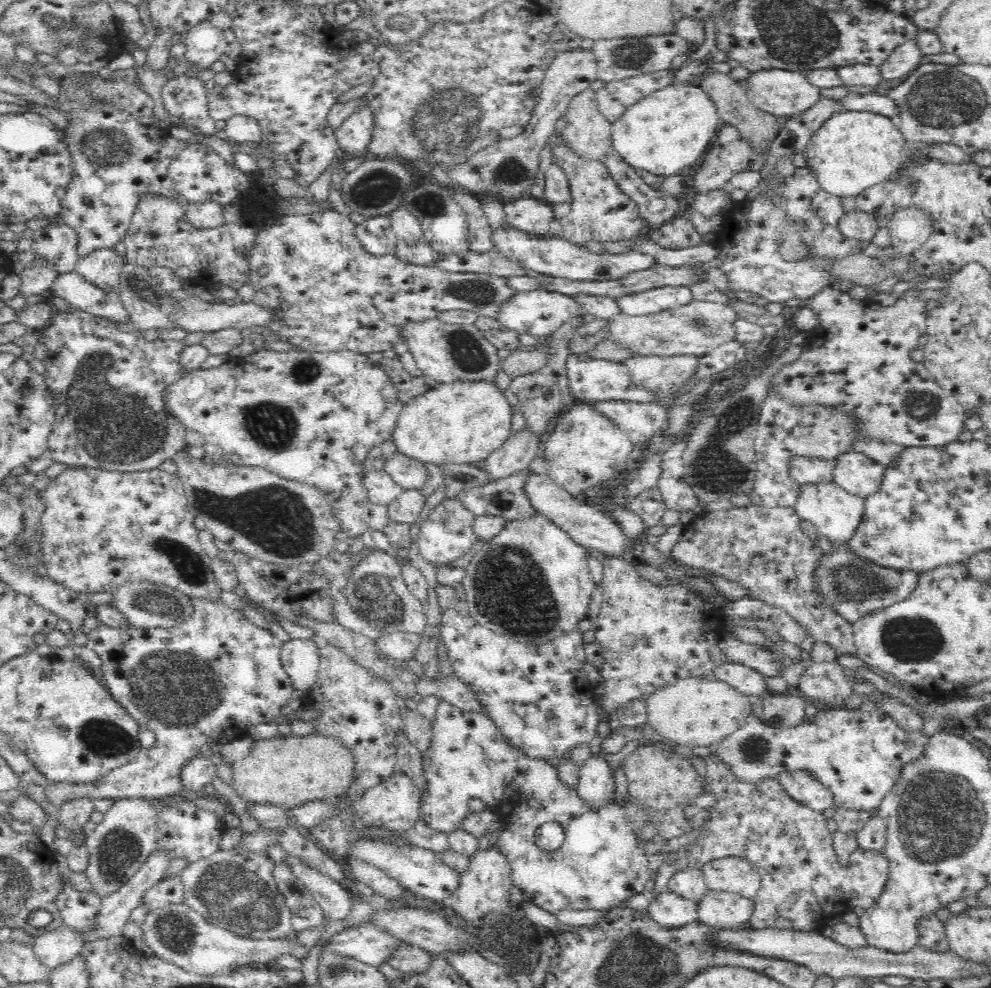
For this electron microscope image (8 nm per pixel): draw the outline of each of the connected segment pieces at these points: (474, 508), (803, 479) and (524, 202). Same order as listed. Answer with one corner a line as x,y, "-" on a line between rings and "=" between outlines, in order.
529,466
524,467
494,483
456,491
453,498
474,516
527,517
533,506
524,486
532,474
=
795,459
790,468
790,476
801,485
828,484
834,482
837,459
=
539,195
504,203
507,226
530,236
549,236
554,218
551,204

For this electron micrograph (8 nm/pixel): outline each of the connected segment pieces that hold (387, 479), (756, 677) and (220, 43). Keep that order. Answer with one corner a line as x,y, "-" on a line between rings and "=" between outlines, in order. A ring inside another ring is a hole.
381,466
378,469
366,471
364,483
368,489
369,499
374,504
388,506
405,491
405,488
394,482
390,473
=
725,662
710,670
709,678
738,690
741,694
763,696
768,689
763,676
738,662
=
204,19
195,24
186,32
186,37
181,38
185,45
185,58
188,62
198,64
194,69
197,75
206,76
207,66
212,64
229,48
225,39
224,30
214,26
212,19

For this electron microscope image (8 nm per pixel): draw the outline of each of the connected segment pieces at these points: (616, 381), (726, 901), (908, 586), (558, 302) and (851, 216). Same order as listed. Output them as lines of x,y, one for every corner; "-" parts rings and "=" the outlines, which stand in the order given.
574,349
567,356
567,381
569,391
575,401
582,403
596,403
602,400
622,400
622,401
638,401
648,402
653,401
646,391
641,388
633,387
629,383
627,367
624,362
614,362
609,360
580,360
574,355
=
710,891
698,903
699,920
714,930
740,930
752,918
754,904
754,899
731,892
=
833,544
832,551
820,558
816,575
819,576
820,591
826,600
848,621
853,623
863,614
877,611
892,603
904,600
916,586
919,576
914,571
896,571
864,562
849,553
846,544
=
536,287
512,293
510,298
506,298
506,302
498,308
496,319
508,330
518,334
528,333
540,340
546,340
550,333
553,333
566,320
574,318
580,311
580,307
567,294
=
852,211
846,212
839,218
838,226
842,237
856,238
864,244
879,240
880,232
876,227
874,214

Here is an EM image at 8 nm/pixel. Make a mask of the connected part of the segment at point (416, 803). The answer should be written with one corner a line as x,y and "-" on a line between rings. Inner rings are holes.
394,773
385,782
365,793
358,802
352,801
352,805
362,815
362,819
368,823
383,825
391,829
408,830
414,827
416,819
420,816
421,798
420,789
414,785
408,776

